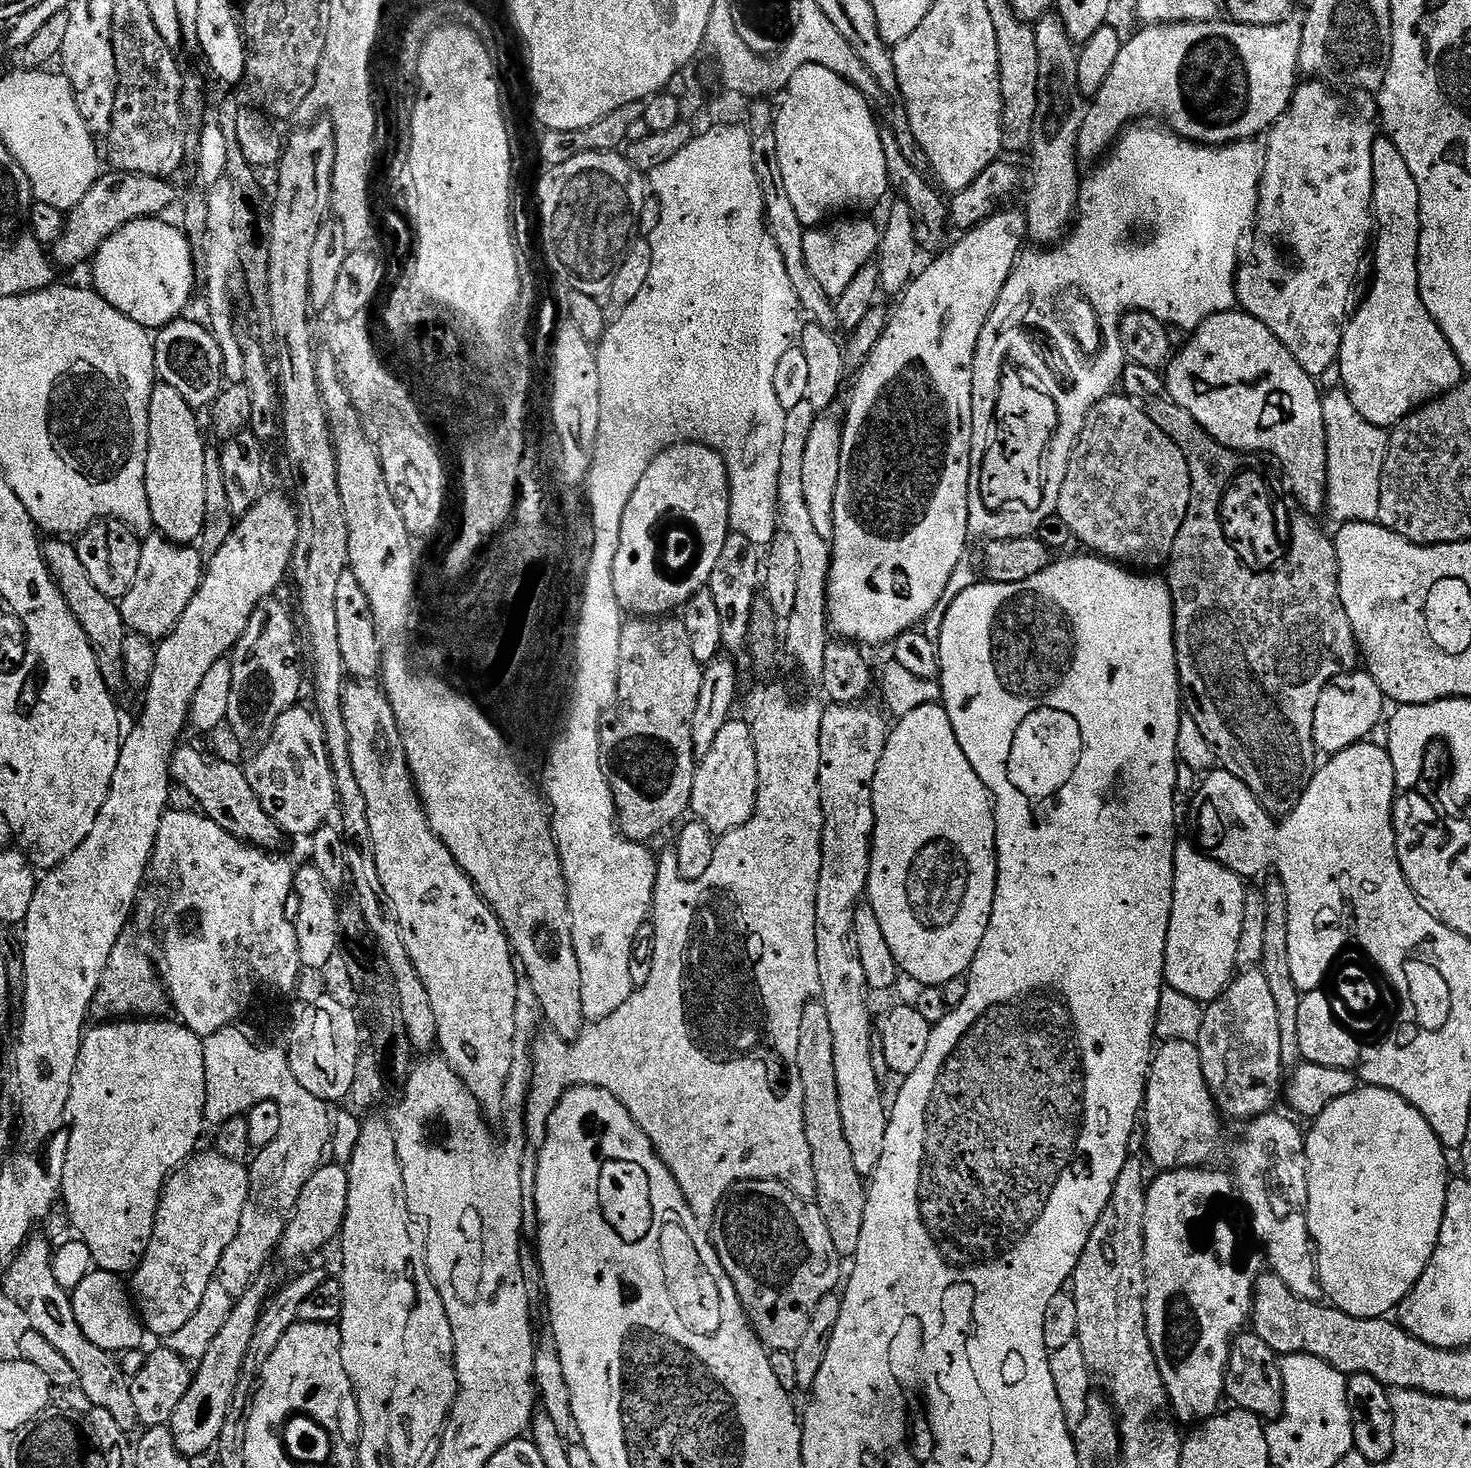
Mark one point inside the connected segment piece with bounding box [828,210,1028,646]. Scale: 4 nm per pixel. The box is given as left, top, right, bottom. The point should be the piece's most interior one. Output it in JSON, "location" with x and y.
{"location":[900,531]}

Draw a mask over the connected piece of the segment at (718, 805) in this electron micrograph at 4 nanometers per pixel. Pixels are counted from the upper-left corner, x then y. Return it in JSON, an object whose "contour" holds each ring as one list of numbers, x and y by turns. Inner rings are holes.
{"contour":[[733,718,718,730,714,746,699,757,694,774,691,815,700,820,713,834,733,832,754,814,758,794,758,758,752,741,752,725]]}

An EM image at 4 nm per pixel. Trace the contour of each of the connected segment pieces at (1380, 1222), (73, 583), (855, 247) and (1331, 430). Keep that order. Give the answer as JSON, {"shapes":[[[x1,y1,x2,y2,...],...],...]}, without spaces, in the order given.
{"shapes":[[[1358,1086,1350,1094,1346,1094,1342,1098,1338,1098,1334,1102,1330,1102,1330,1106,1326,1106,1326,1110,1322,1110,1320,1116,1315,1117,1311,1121,1312,1129,1307,1129,1306,1143,1304,1145,1304,1152,1308,1156,1308,1233,1312,1235,1314,1241,1314,1255,1316,1258,1316,1271,1320,1278,1320,1286,1325,1297,1329,1296,1331,1303,1335,1307,1340,1308,1346,1314,1350,1314,1359,1320,1378,1320,1389,1315,1388,1311,1399,1309,1399,1306,1405,1298,1410,1294,1410,1290,1418,1282,1418,1278,1422,1278,1422,1270,1426,1270,1426,1266,1430,1262,1430,1258,1434,1254,1434,1250,1438,1246,1438,1238,1442,1230,1442,1218,1446,1210,1446,1194,1448,1193,1448,1186,1450,1183,1450,1175,1448,1176,1448,1160,1446,1149,1440,1140,1434,1134,1434,1130,1430,1126,1430,1122,1426,1122,1426,1118,1422,1118,1422,1114,1414,1106,1407,1104,1404,1099,1398,1094,1394,1094,1388,1088,1377,1088,1375,1086]],[[48,538,43,541,42,547,44,561,50,570,52,579,56,581,62,598,66,598,66,606,70,606,78,626,82,626,82,630,94,650,102,678,109,686,116,686,116,683,119,685,124,679,122,642,126,635,119,603,106,598,106,594,102,594,94,586,94,582,90,582,90,576,86,574,86,568,82,566,82,560,76,553,75,543,64,538]],[[840,218,805,231,804,261,810,266,810,274,814,274,814,282,822,286,829,298,840,296,842,290,850,286,854,274,858,274,862,266,873,263,880,247,881,229,868,220,856,219,860,218]],[[1342,388,1327,391,1322,399,1327,438,1328,514,1345,523,1375,523,1381,501,1381,470,1388,453,1389,433,1366,421]]]}

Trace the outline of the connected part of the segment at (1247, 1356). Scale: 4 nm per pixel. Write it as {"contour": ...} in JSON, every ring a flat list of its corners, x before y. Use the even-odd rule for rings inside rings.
{"contour":[[1246,1330,1232,1342,1228,1369,1224,1375,1225,1397,1235,1407,1264,1420,1279,1419,1284,1413,1284,1383,1278,1354,1255,1332]]}

